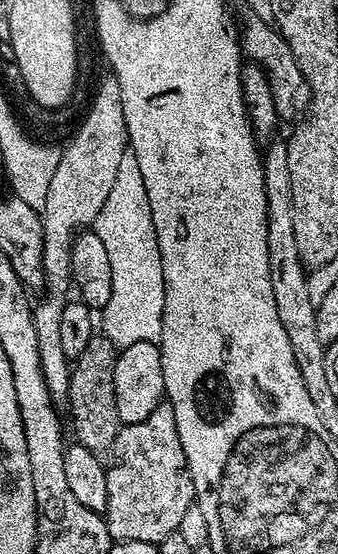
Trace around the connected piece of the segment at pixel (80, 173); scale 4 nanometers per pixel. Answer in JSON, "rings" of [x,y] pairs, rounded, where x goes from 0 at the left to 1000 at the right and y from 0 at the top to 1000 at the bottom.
{"rings":[[[317,135],[317,141],[296,150],[293,162],[284,164],[281,177],[272,179],[269,191],[257,197],[257,206],[251,206],[249,211],[243,208],[216,245],[183,264],[175,292],[169,294],[169,309],[157,309],[157,323],[145,323],[145,330],[139,332],[139,350],[133,352],[133,366],[121,379],[127,395],[127,504],[133,509],[133,529],[142,529],[142,536],[121,538],[101,552],[104,588],[109,590],[109,634],[121,634],[121,670],[133,677],[133,691],[145,699],[151,718],[160,720],[166,727],[183,726],[189,718],[195,718],[198,708],[204,706],[204,684],[210,682],[210,659],[204,657],[204,648],[180,628],[180,561],[192,549],[192,538],[201,534],[195,529],[201,527],[207,531],[216,522],[210,513],[210,455],[216,453],[216,439],[237,421],[249,419],[260,410],[278,408],[281,397],[293,394],[299,374],[311,374],[311,359],[322,359],[322,345],[334,345],[334,330],[346,323],[346,301],[358,301],[358,287],[379,274],[382,256],[376,251],[376,231],[370,229],[370,200],[358,193],[358,157],[334,135]]]}

